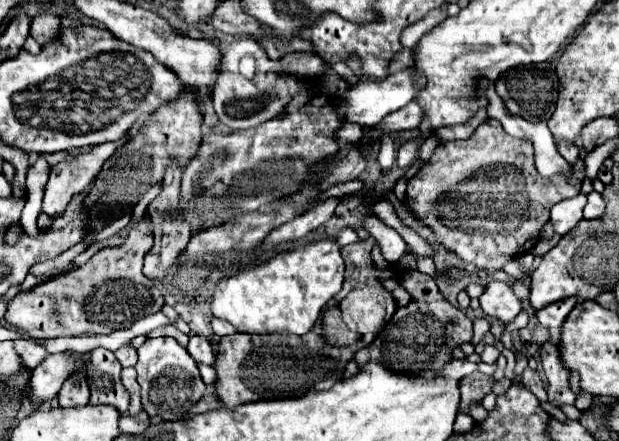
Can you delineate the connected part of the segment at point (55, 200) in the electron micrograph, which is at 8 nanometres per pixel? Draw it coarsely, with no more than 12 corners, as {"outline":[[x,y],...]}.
{"outline":[[130,135],[50,169],[42,211],[64,215]]}

